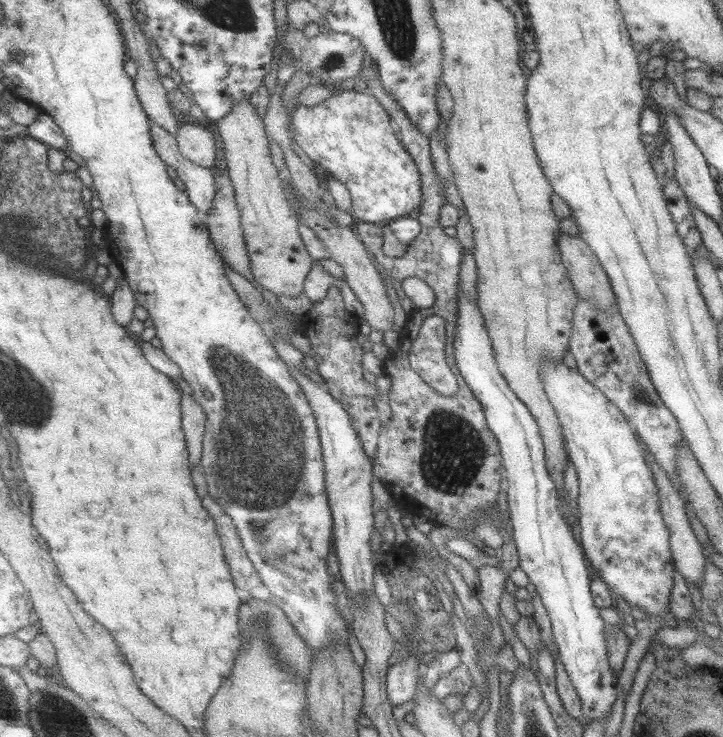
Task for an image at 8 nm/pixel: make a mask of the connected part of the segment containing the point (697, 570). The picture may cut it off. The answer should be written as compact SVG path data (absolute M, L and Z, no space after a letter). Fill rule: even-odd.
M640 447L641 450L643 450L643 458L645 458L645 462L648 464L658 488L658 505L664 523L667 525L669 531L668 543L677 577L683 577L687 582L694 584L695 587L700 586L700 584L702 584L706 558L704 557L701 545L695 539L695 535L693 535L693 530L689 527L685 502L682 501L677 486L674 486L675 481L670 482L670 480L666 478L665 473L659 468L659 465L655 463L655 459L645 451L645 447Z

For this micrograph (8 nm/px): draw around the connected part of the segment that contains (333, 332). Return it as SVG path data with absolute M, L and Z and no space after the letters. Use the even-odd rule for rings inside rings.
M338 286L331 287L328 295L323 300L314 302L314 308L309 312L309 316L315 318L314 324L301 324L301 330L311 338L310 351L307 355L312 357L317 364L317 373L327 382L326 386L329 393L351 415L351 424L361 437L363 449L365 449L365 453L374 462L377 449L379 449L379 432L381 432L381 426L384 425L384 422L379 420L379 412L377 412L377 408L375 407L375 397L380 396L379 390L375 384L367 382L367 372L363 369L363 354L365 352L363 352L363 346L361 346L362 337L359 333L359 320L356 320L355 316L346 307L342 290Z

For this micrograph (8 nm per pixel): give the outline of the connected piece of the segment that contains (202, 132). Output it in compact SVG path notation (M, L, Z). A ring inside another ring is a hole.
M198 124L180 125L178 145L185 158L201 166L213 168L217 160L217 140L207 127Z

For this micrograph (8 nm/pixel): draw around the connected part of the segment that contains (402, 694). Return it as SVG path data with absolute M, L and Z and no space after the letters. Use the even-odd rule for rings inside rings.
M415 655L388 668L388 695L394 706L415 698L420 685L420 662Z

